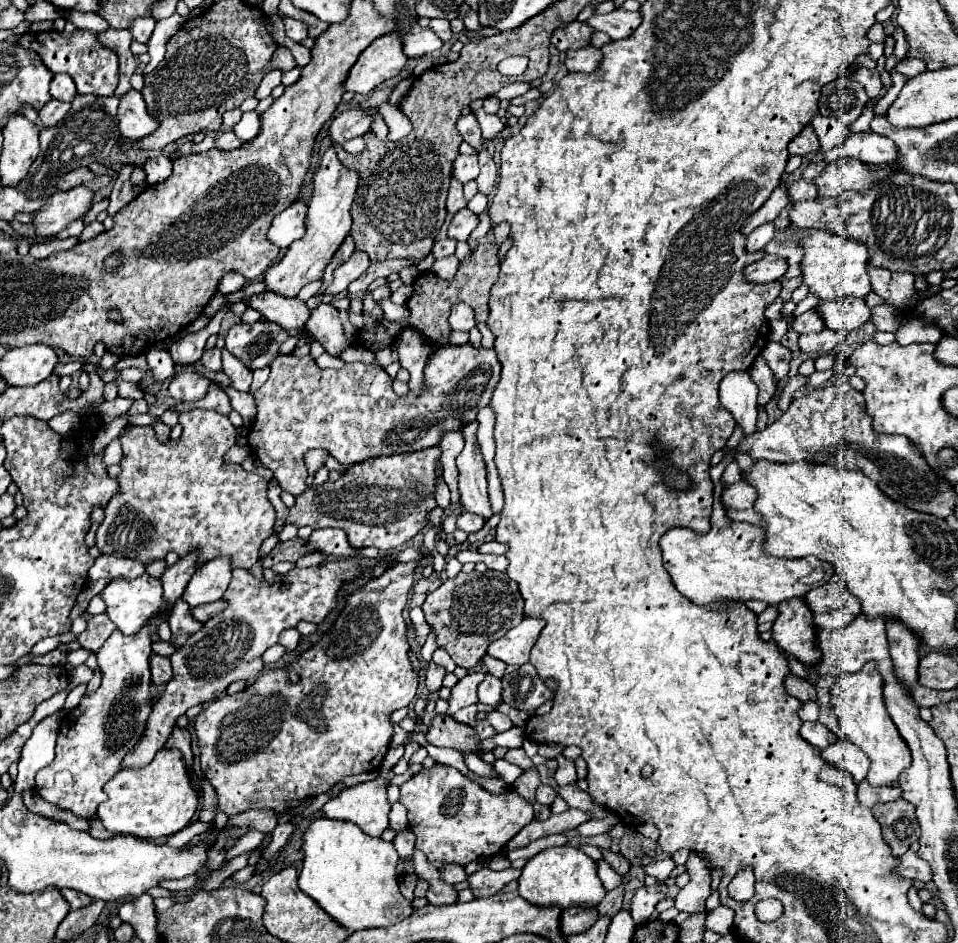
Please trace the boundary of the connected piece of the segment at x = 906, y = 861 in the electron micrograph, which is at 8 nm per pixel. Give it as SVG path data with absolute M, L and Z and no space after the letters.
M907 852L905 856L899 856L899 866L895 868L895 874L901 874L905 878L915 878L915 880L921 880L921 882L929 882L931 880L931 868L929 864L919 858L915 852Z

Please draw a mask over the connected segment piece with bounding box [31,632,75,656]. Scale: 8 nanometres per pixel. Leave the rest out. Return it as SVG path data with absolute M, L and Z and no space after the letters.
M67 632L67 634L63 634L63 636L55 636L55 638L45 638L45 640L41 640L37 646L33 646L31 654L33 654L33 656L43 656L43 654L55 650L61 642L71 642L71 640L75 640L75 636L73 636L71 632Z

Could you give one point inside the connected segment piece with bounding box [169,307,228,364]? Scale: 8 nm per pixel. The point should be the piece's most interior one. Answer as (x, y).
(189, 348)

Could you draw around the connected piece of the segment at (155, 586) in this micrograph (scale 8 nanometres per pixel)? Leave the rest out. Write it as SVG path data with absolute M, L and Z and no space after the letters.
M143 574L135 580L113 580L109 582L103 592L101 592L101 598L105 600L107 604L107 616L111 618L111 622L117 626L117 630L121 630L125 636L129 634L135 634L139 628L145 626L145 622L155 614L159 612L163 606L165 606L165 600L163 600L163 590L161 590L161 580L157 578L151 578L149 574Z

